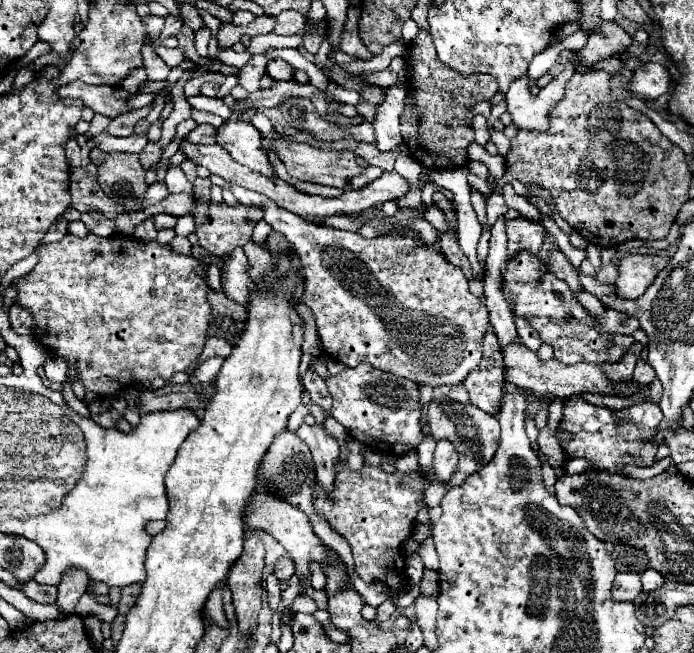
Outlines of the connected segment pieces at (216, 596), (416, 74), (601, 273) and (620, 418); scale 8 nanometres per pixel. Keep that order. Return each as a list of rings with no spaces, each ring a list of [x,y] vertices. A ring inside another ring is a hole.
[[[225,580],[220,582],[216,588],[211,592],[209,595],[206,606],[205,606],[205,618],[212,623],[222,627],[222,628],[228,628],[229,622],[226,619],[223,609],[223,602],[222,602],[222,587],[225,584]]]
[[[419,31],[418,36],[410,42],[406,62],[406,106],[400,114],[402,138],[410,154],[430,170],[452,170],[468,166],[468,144],[474,142],[470,108],[478,102],[490,100],[498,92],[498,82],[488,76],[456,76],[450,68],[444,68],[436,60],[436,50],[432,48],[432,37],[427,31]],[[412,88],[416,94],[412,94]]]
[[[602,264],[596,270],[596,278],[604,284],[612,284],[612,280],[616,280],[616,266],[614,264]]]
[[[570,396],[570,398],[564,398],[564,414],[560,420],[560,428],[564,432],[570,432],[572,438],[568,442],[560,442],[560,448],[566,458],[588,460],[588,470],[600,470],[600,472],[608,472],[608,474],[624,474],[622,468],[626,464],[632,464],[638,468],[652,466],[654,458],[656,458],[656,450],[658,450],[654,436],[658,434],[658,424],[662,422],[662,418],[664,416],[662,416],[658,404],[654,404],[650,400],[622,408],[622,410],[610,410],[604,406],[594,406],[594,404],[586,402],[582,396]]]

